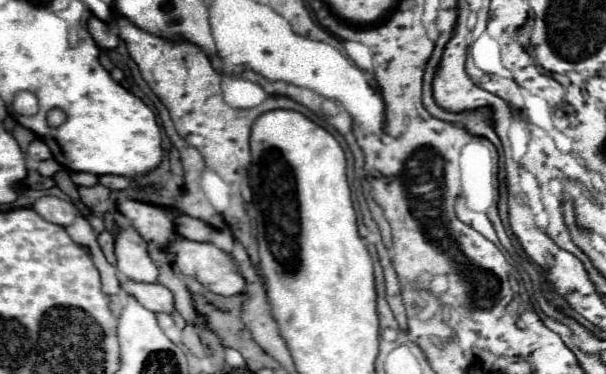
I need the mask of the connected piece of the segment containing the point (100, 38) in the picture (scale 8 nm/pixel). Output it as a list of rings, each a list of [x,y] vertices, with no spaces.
[[[90,17],[90,19],[88,19],[88,31],[90,31],[90,35],[92,35],[92,39],[96,41],[98,47],[108,49],[108,47],[116,47],[116,45],[118,45],[118,37],[116,37],[116,35],[110,31],[110,27],[108,27],[104,21],[100,21],[98,17]]]

